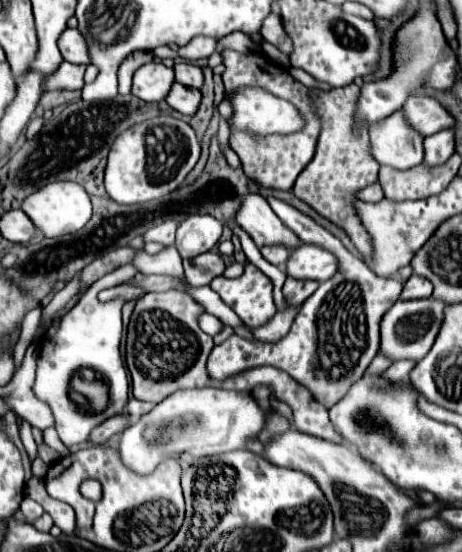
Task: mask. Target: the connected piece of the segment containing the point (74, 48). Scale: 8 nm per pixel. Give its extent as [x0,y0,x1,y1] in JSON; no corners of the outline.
[59,28,91,64]

